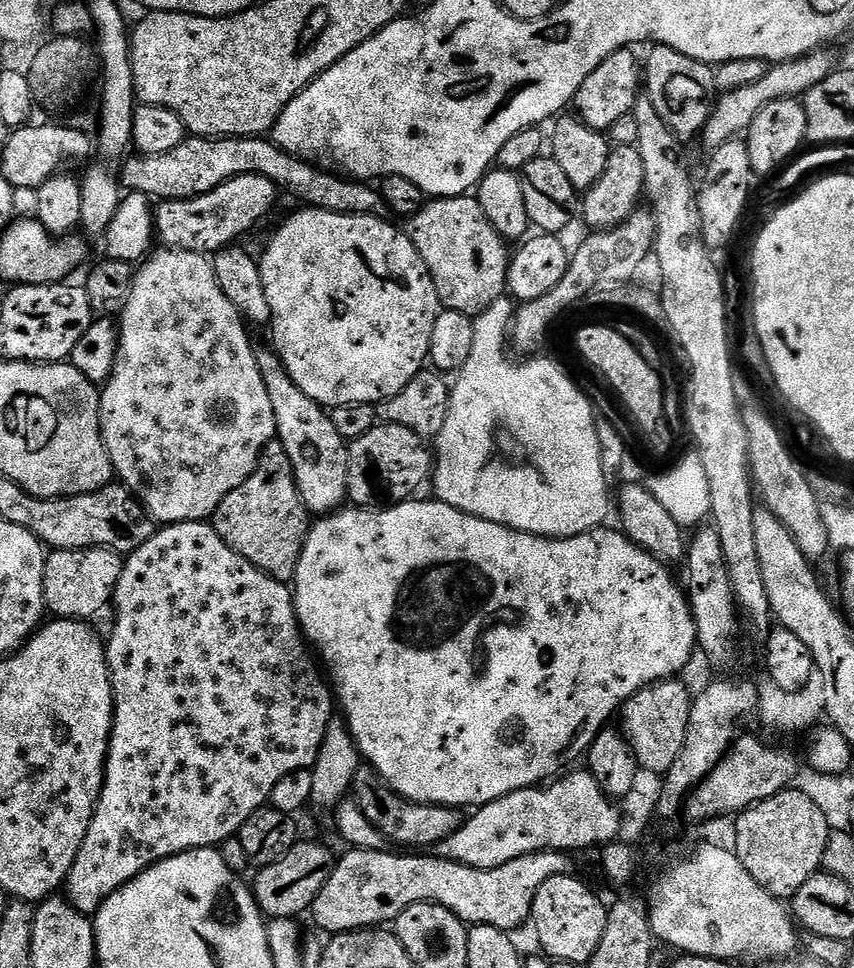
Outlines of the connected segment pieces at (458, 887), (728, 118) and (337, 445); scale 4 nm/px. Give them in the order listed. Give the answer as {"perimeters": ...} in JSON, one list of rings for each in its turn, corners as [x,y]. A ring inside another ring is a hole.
{"perimeters":[[[[365,848],[348,850],[345,856],[341,855],[339,859],[337,859],[335,870],[330,874],[326,886],[322,886],[318,898],[314,901],[310,909],[310,916],[316,919],[318,927],[325,928],[328,934],[372,930],[377,926],[391,925],[396,917],[401,916],[407,908],[415,904],[441,904],[442,906],[446,906],[446,910],[450,910],[459,920],[464,921],[464,923],[469,926],[474,924],[485,924],[486,926],[501,928],[501,930],[506,933],[511,933],[513,931],[512,928],[520,928],[523,924],[527,925],[529,923],[532,907],[534,906],[534,898],[538,894],[538,890],[542,890],[542,886],[545,882],[550,882],[550,878],[554,878],[555,876],[571,876],[577,871],[575,869],[576,864],[572,861],[575,859],[567,852],[535,852],[534,854],[526,854],[522,858],[514,858],[514,862],[506,862],[506,866],[498,866],[494,870],[478,870],[470,866],[462,866],[454,860],[443,860],[440,856],[435,854],[400,854],[404,856],[395,856],[394,853],[388,851],[389,850],[371,852]]],[[[831,51],[811,52],[809,56],[799,56],[796,60],[784,60],[780,64],[772,64],[768,73],[760,81],[754,82],[754,86],[744,86],[733,92],[723,93],[713,103],[712,113],[702,133],[705,149],[717,148],[726,142],[737,139],[741,134],[747,133],[749,126],[758,114],[758,110],[762,110],[762,106],[775,100],[803,98],[810,89],[818,86],[818,82],[822,82],[822,78],[826,78],[833,72],[834,63],[832,64],[832,56],[828,52]]],[[[271,347],[256,348],[258,370],[274,406],[276,435],[286,450],[286,458],[294,470],[302,502],[312,514],[331,514],[348,500],[348,449],[346,441],[334,430],[334,422],[324,405],[314,402],[290,378],[286,366]]]]}

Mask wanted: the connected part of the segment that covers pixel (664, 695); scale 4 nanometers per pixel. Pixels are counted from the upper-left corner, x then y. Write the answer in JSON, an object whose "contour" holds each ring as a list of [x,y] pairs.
{"contour":[[[673,678],[671,680],[660,680],[646,688],[640,688],[619,709],[618,723],[619,731],[624,733],[626,742],[631,746],[632,753],[636,755],[637,765],[648,772],[663,774],[674,766],[678,754],[682,754],[682,746],[686,742],[686,730],[690,726],[690,710],[692,709],[693,693],[688,693],[688,688],[683,684],[683,679]]]}

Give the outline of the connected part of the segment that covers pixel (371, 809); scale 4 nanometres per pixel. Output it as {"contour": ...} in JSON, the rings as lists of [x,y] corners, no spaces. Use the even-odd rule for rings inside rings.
{"contour":[[[361,763],[358,774],[354,774],[351,795],[356,804],[366,814],[385,841],[401,844],[404,850],[432,850],[441,844],[450,834],[454,834],[461,826],[462,816],[455,808],[447,808],[441,804],[415,804],[406,800],[388,787],[372,768],[372,765]]]}

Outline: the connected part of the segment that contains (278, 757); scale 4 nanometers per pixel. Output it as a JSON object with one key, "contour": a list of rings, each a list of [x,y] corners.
{"contour":[[[195,520],[185,524],[169,524],[156,531],[146,546],[131,553],[124,561],[122,578],[116,587],[115,608],[116,621],[112,624],[112,637],[106,640],[114,714],[108,760],[104,763],[104,785],[94,810],[94,818],[90,822],[90,830],[86,830],[82,850],[78,850],[78,858],[74,858],[74,866],[70,866],[66,881],[66,899],[89,918],[95,917],[110,894],[138,878],[138,874],[150,866],[190,850],[216,848],[225,844],[231,836],[237,835],[242,822],[246,822],[250,814],[271,801],[274,786],[278,786],[286,774],[294,774],[300,768],[311,769],[318,758],[318,750],[322,750],[326,726],[334,719],[334,692],[322,675],[304,633],[300,631],[293,589],[285,581],[276,580],[258,570],[258,566],[254,566],[242,554],[230,550],[230,546],[222,542],[211,523]]]}

